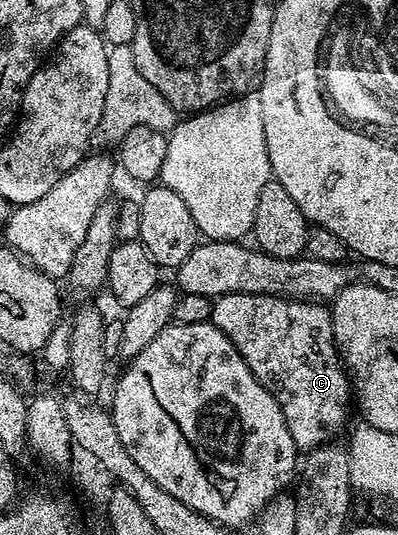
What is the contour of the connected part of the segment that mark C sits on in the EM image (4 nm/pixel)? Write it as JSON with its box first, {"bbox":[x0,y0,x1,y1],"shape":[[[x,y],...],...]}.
{"bbox":[210,294,352,452],"shape":[[[221,294],[213,299],[210,308],[210,321],[232,340],[256,380],[280,404],[288,432],[292,432],[292,440],[302,452],[333,443],[346,426],[346,413],[352,410],[350,379],[338,356],[338,345],[334,343],[334,319],[331,311],[322,306],[325,305],[318,300],[295,300],[283,298],[281,294]]]}

